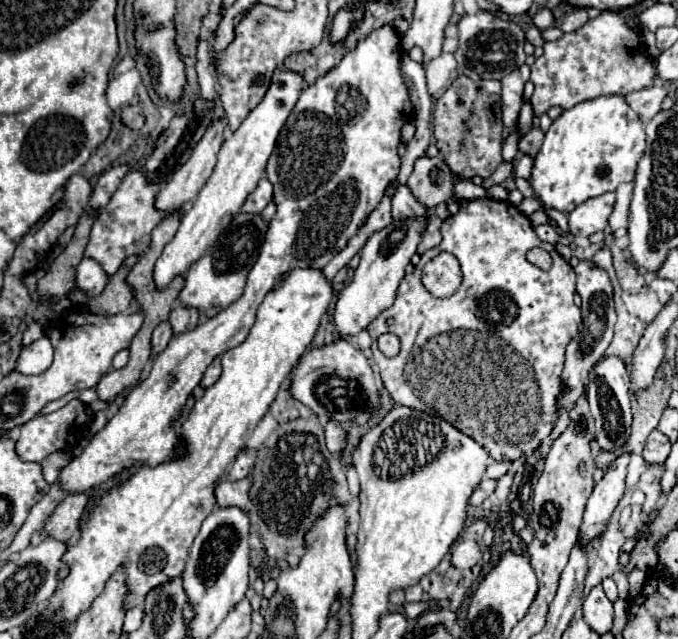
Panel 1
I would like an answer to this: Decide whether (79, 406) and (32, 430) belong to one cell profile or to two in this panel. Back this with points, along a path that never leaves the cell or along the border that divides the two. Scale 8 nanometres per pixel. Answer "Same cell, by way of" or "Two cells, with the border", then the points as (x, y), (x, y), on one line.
Same cell, by way of (48, 427), (36, 425)

